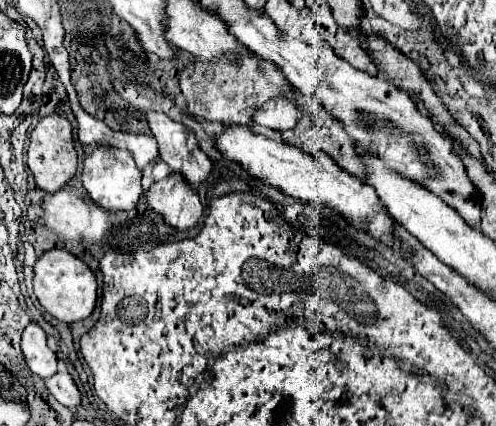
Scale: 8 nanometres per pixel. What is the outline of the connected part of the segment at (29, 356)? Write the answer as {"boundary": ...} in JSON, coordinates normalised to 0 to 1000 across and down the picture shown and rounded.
{"boundary":[[[58,761],[42,784],[42,826],[58,869],[79,887],[99,887],[115,873],[115,836],[95,812],[95,789],[79,761]]]}

